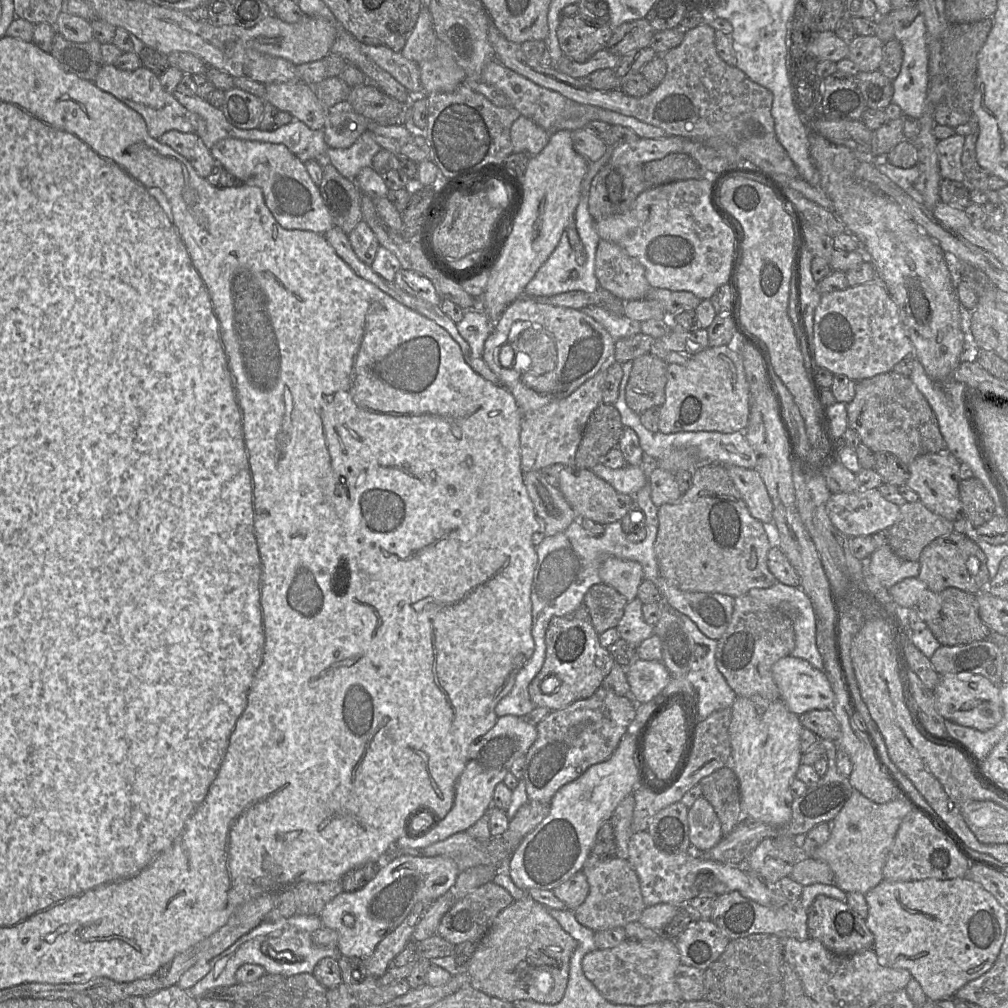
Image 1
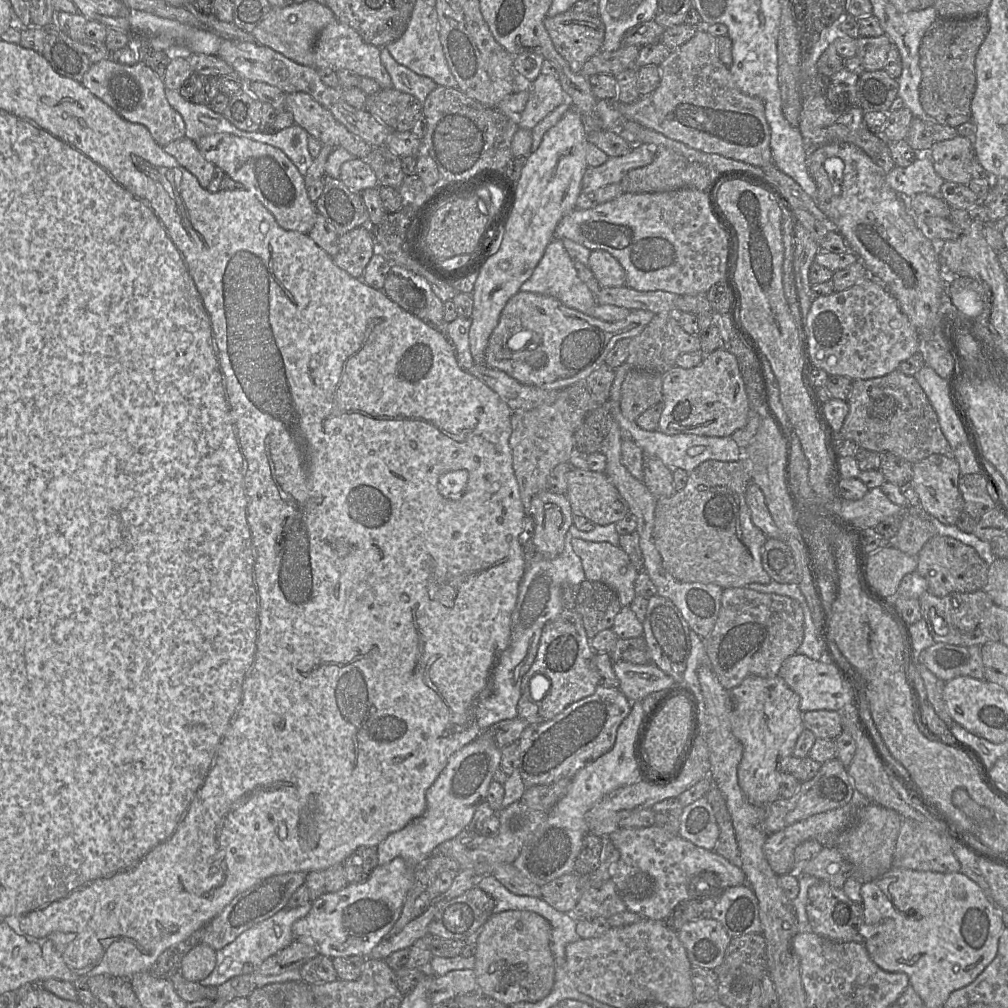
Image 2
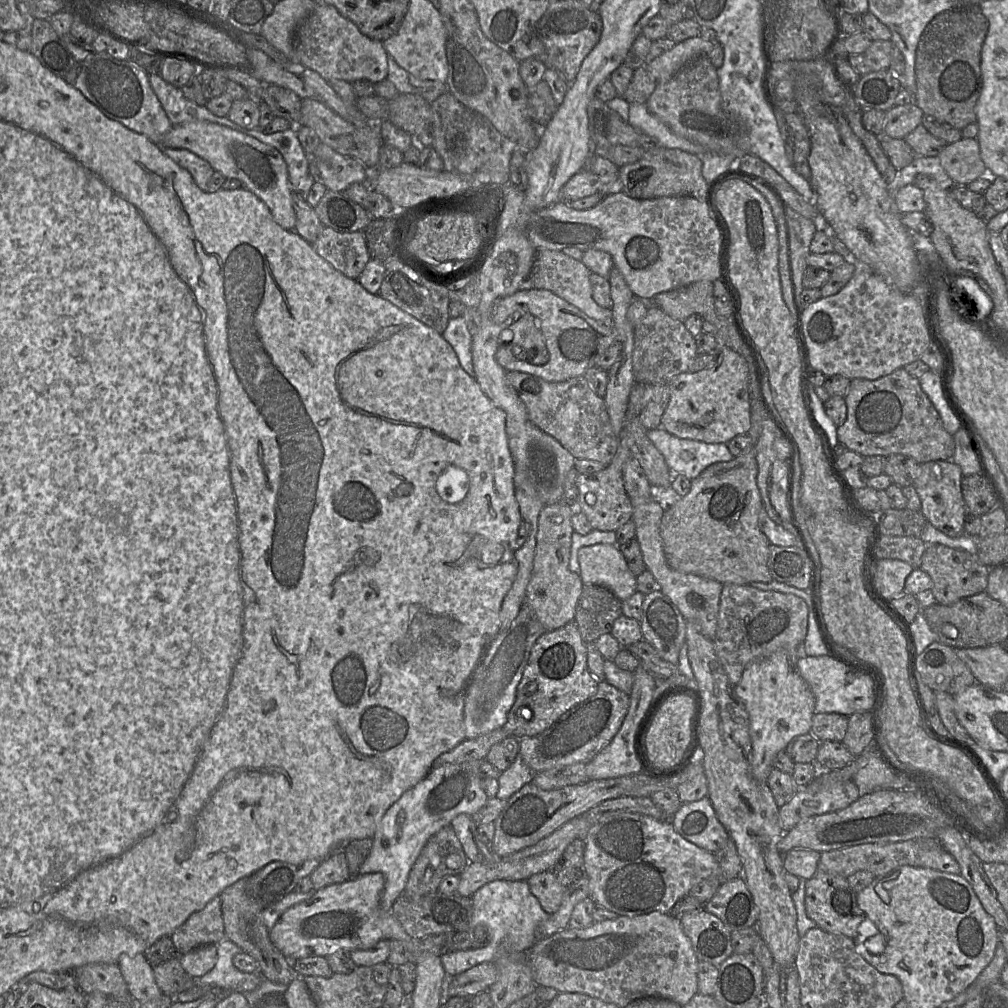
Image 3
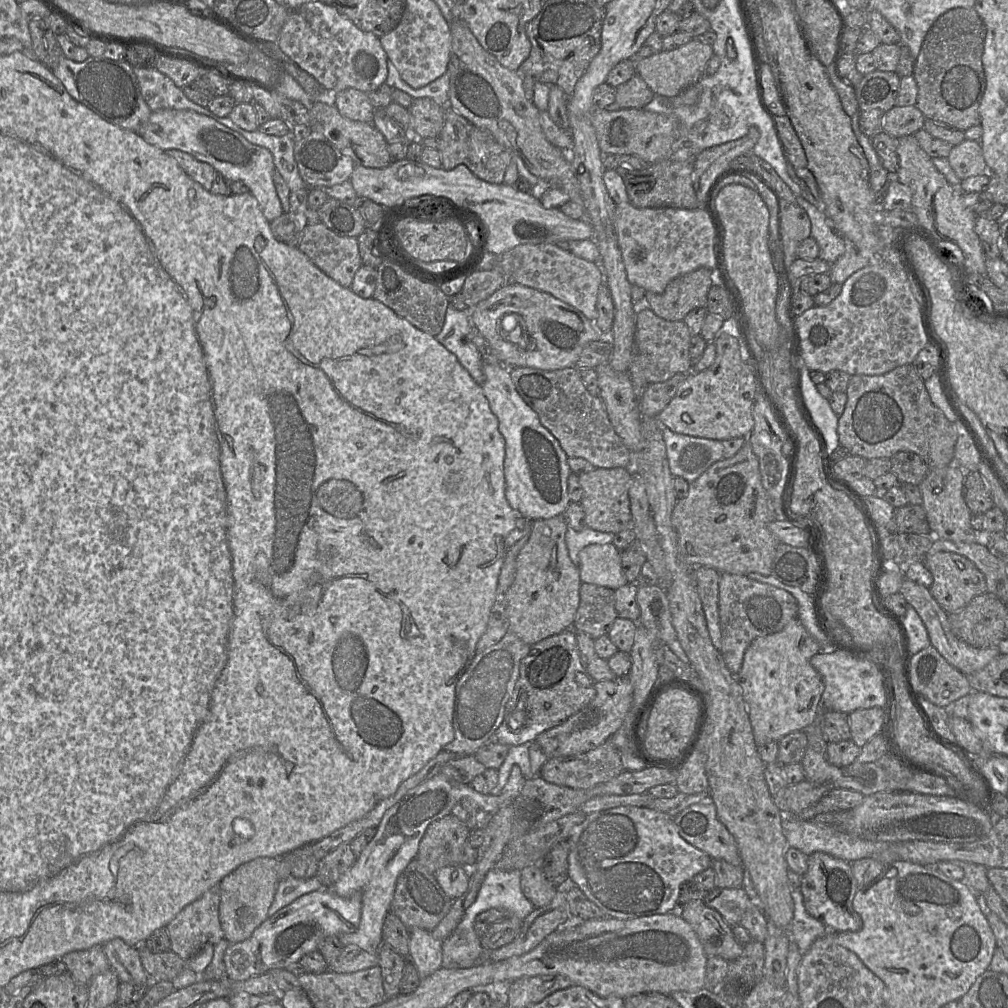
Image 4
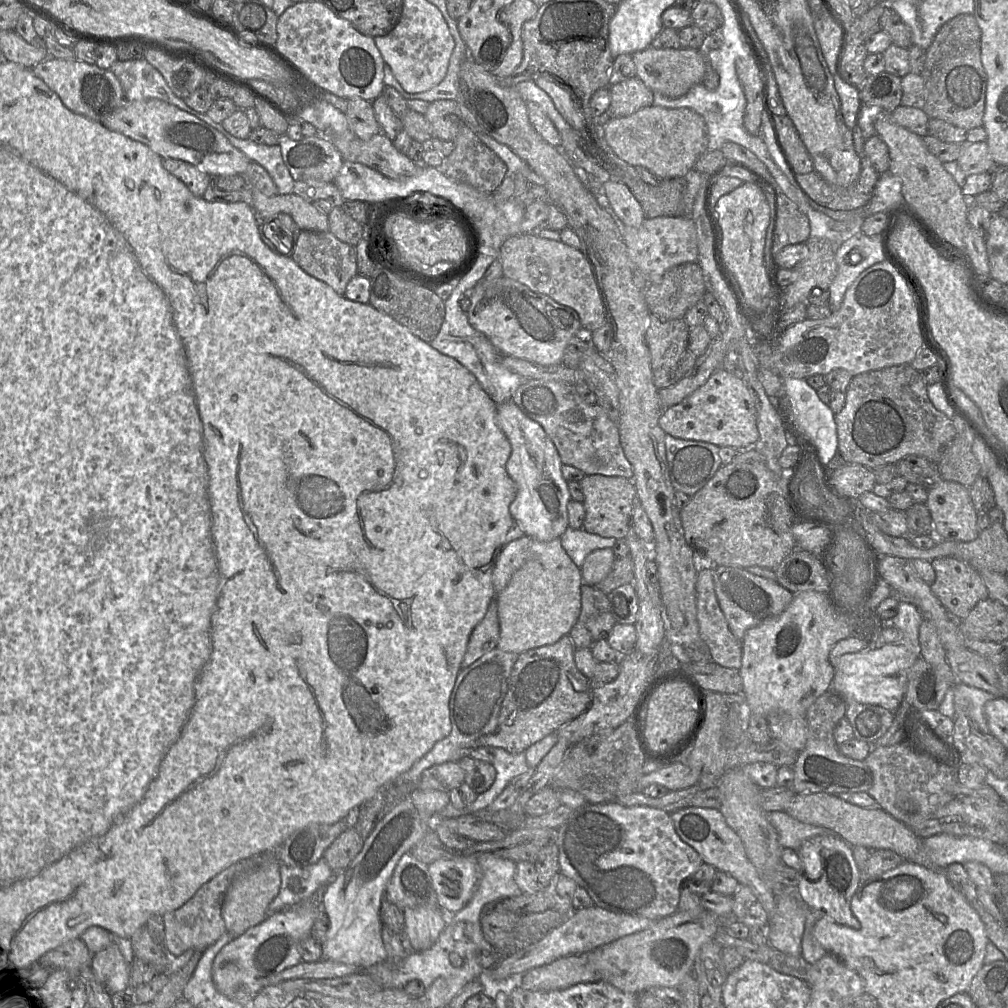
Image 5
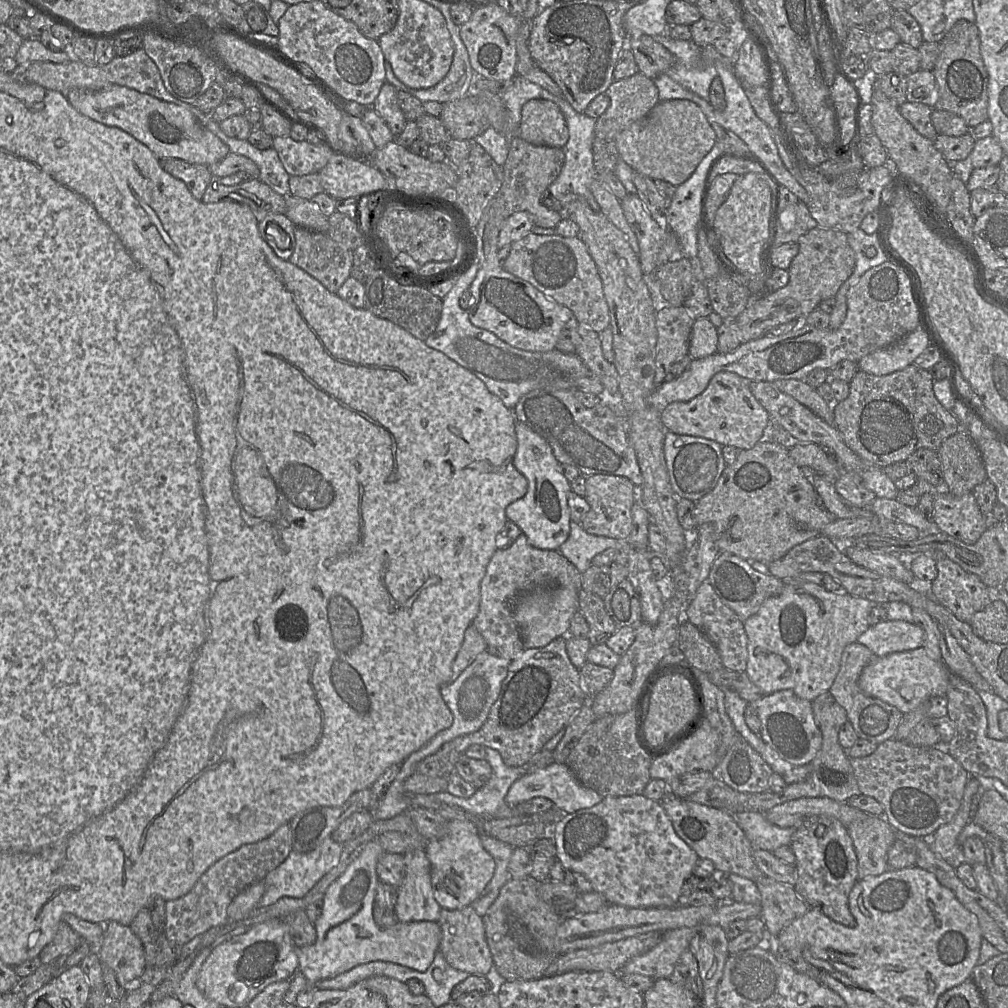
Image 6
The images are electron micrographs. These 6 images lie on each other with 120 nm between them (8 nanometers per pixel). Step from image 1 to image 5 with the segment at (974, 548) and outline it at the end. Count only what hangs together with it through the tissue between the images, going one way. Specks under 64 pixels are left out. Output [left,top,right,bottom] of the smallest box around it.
[931,557,989,620]

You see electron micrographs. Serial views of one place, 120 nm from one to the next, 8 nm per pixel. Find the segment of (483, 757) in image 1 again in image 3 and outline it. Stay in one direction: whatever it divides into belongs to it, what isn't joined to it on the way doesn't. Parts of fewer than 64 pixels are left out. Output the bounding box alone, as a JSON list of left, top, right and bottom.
[358,760,489,912]

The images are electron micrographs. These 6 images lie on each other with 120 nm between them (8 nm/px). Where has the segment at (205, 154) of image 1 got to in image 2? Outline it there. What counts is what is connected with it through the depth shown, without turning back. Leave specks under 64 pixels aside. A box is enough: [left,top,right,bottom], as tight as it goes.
[162,137,215,188]

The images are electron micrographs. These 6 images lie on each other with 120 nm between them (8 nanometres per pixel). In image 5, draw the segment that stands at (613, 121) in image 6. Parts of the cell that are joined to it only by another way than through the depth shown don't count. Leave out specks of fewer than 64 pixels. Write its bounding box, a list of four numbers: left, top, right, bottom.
[606,75,654,119]

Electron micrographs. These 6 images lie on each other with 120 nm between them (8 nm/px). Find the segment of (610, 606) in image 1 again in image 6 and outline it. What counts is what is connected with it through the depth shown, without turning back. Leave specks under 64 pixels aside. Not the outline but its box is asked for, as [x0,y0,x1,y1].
[578,589,618,645]

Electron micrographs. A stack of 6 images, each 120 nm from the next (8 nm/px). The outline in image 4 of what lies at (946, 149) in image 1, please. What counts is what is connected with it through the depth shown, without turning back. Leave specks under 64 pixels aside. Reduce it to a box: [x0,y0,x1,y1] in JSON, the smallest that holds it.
[947,140,989,180]

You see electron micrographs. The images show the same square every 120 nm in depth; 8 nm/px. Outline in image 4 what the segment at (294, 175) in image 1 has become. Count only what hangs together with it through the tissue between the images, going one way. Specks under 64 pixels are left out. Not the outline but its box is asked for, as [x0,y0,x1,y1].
[136,109,284,222]

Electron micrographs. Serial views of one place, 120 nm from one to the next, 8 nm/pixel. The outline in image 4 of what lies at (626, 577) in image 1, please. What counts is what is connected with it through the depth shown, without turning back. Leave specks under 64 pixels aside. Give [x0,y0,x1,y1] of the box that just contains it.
[578,542,628,590]

